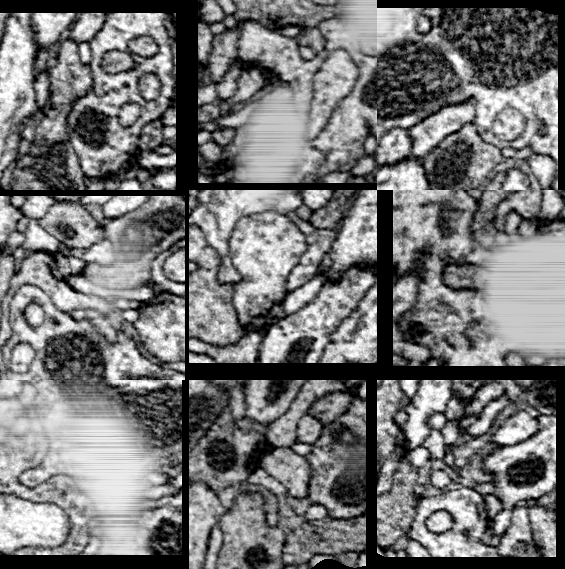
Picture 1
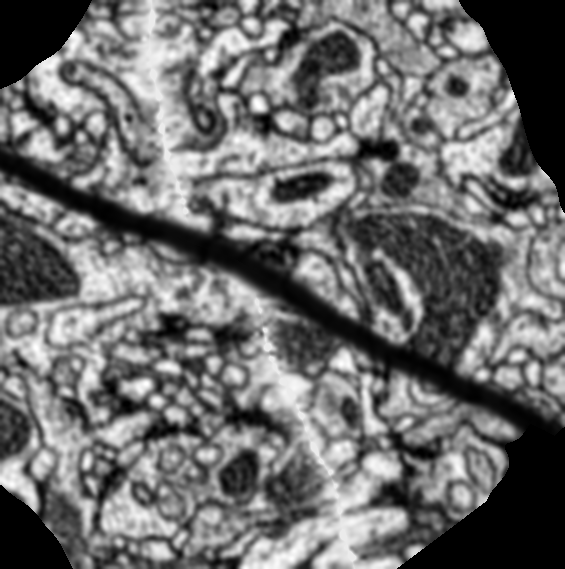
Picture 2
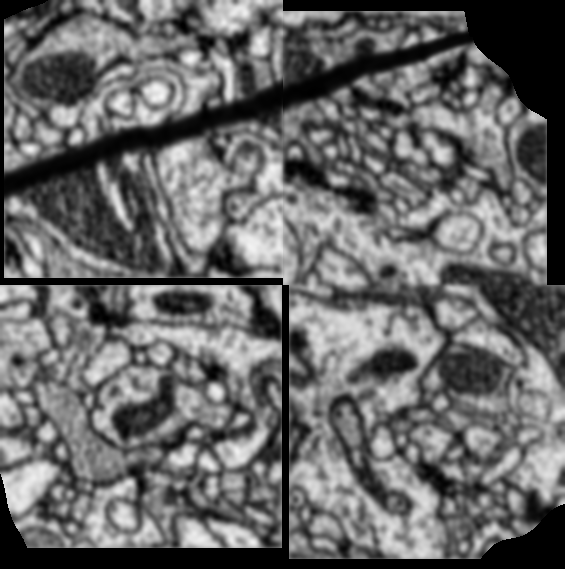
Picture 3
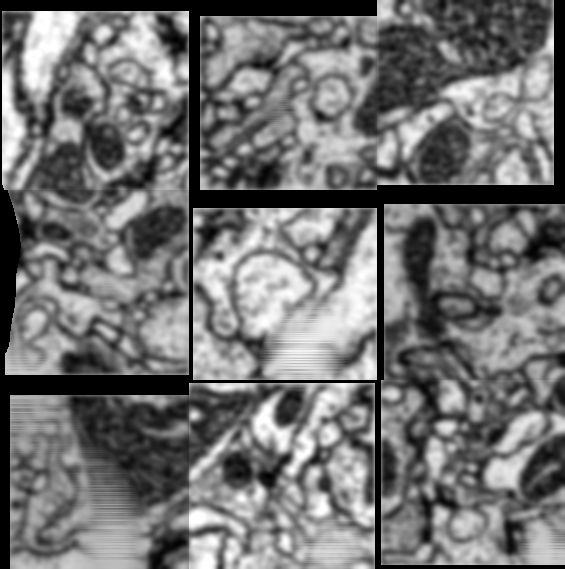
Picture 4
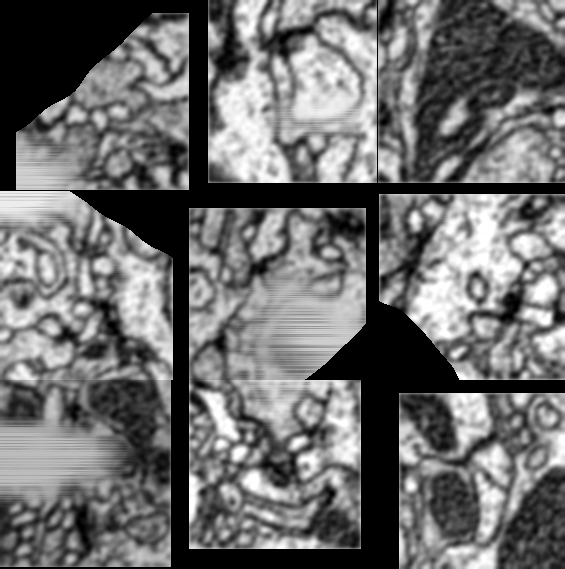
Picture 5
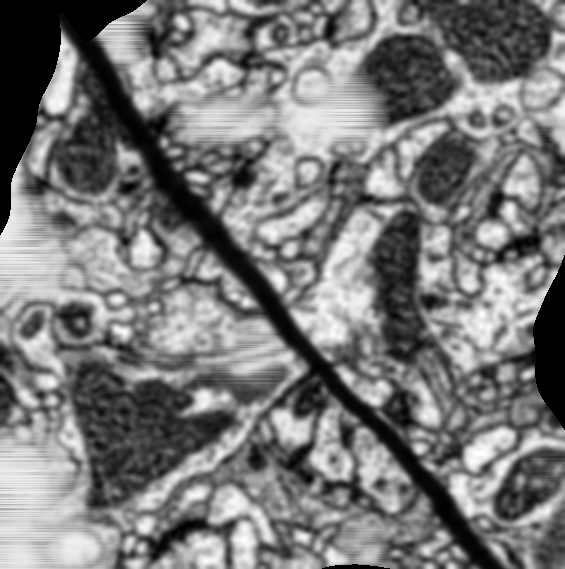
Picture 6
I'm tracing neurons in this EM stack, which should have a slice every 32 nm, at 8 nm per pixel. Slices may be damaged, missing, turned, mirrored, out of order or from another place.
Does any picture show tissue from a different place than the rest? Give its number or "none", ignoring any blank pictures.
none

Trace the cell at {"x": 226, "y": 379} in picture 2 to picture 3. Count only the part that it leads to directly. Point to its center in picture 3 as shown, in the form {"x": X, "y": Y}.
{"x": 320, "y": 138}

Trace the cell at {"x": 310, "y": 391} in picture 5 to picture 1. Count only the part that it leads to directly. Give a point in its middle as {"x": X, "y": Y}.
{"x": 309, "y": 431}

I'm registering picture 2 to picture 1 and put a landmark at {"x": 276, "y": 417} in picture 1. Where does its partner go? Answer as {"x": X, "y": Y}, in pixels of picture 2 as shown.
{"x": 334, "y": 165}

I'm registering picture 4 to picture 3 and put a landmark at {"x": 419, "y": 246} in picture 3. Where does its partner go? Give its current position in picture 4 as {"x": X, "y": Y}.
{"x": 327, "y": 140}

